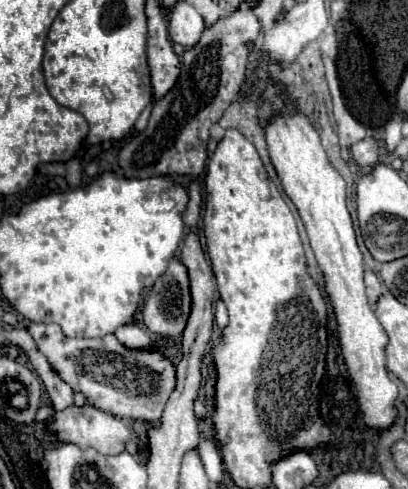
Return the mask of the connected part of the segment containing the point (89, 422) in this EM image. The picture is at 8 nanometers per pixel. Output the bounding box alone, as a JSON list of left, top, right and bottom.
[52,405,130,455]

